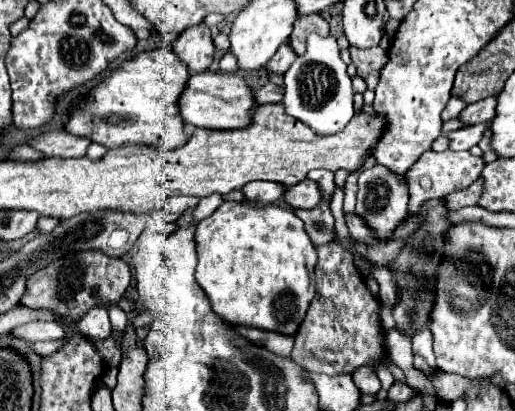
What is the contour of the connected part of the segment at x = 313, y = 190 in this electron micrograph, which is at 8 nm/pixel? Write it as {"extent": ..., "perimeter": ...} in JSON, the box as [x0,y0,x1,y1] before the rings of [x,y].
{"extent":[284,179,324,209],"perimeter":[[[304,179],[304,181],[288,187],[284,193],[284,199],[292,209],[314,209],[316,205],[322,203],[324,195],[316,181]]]}

